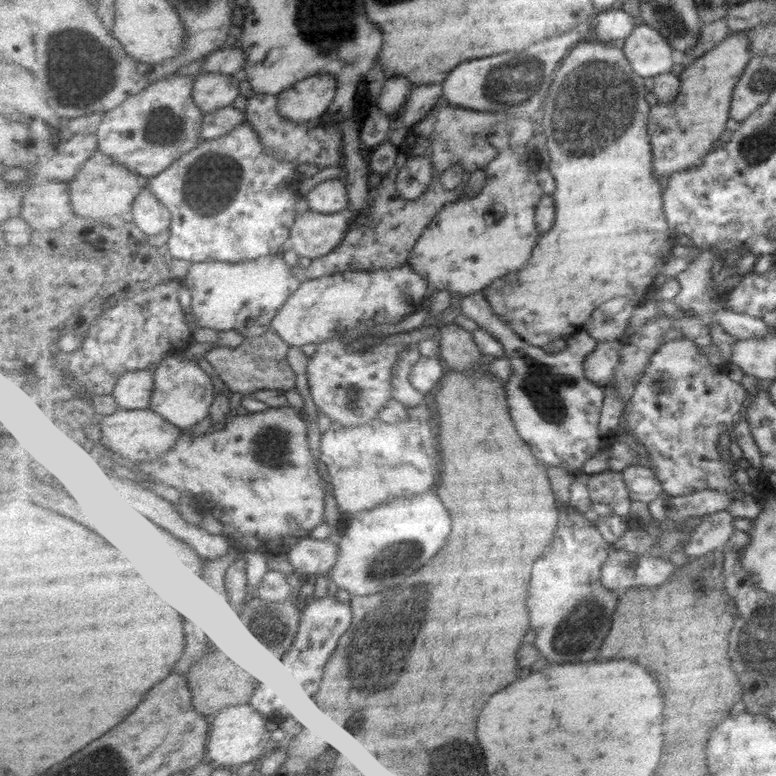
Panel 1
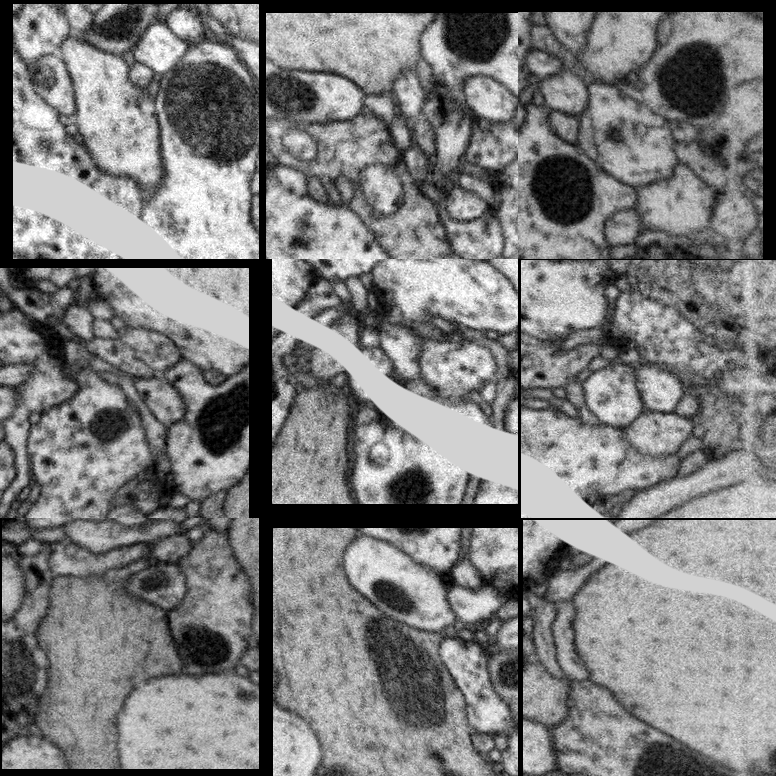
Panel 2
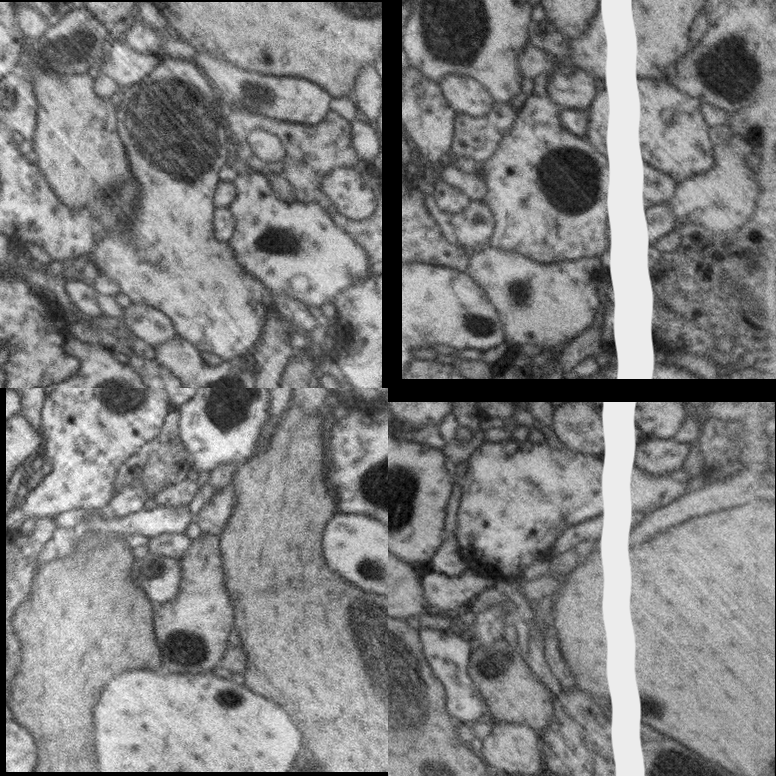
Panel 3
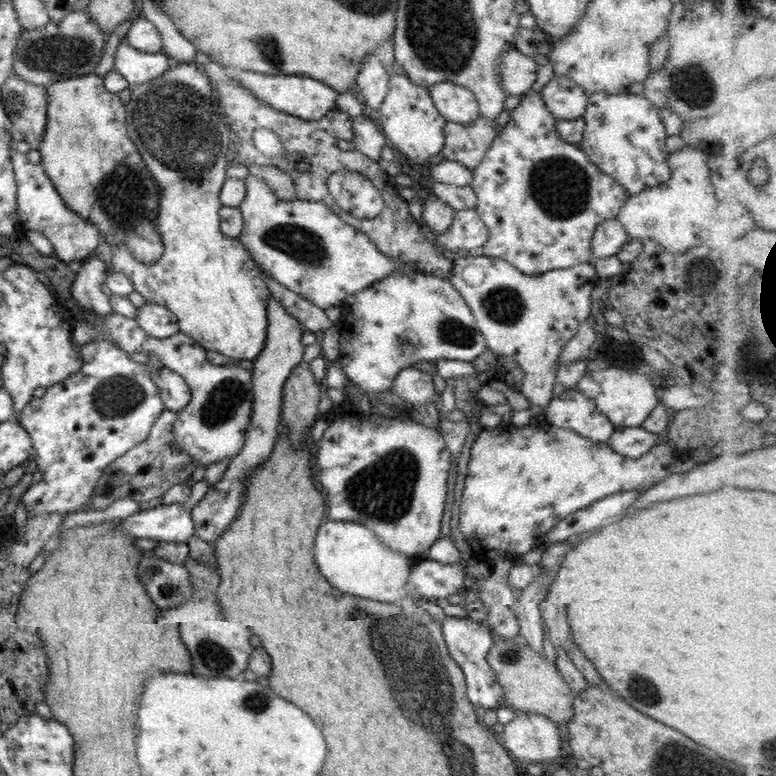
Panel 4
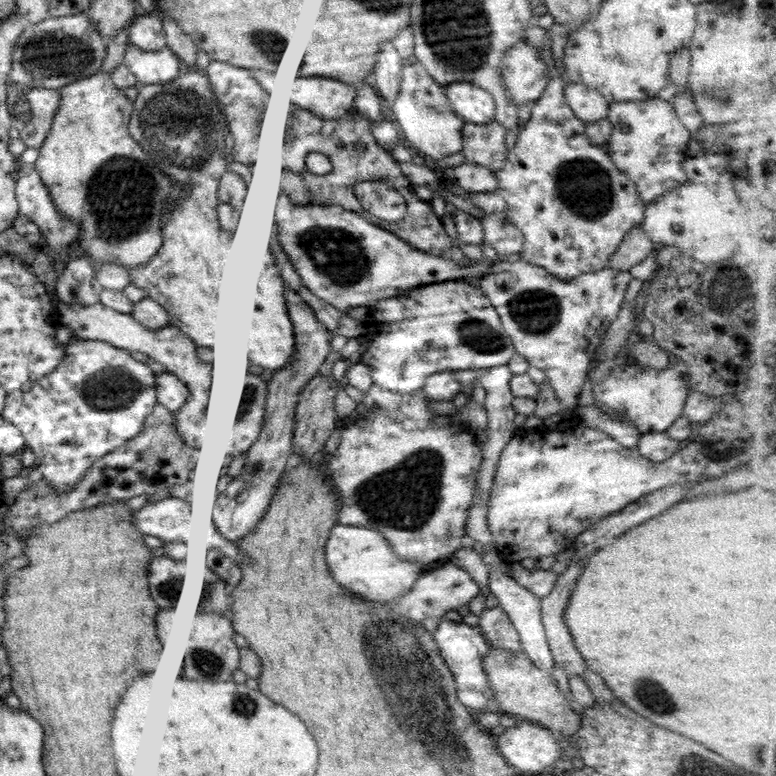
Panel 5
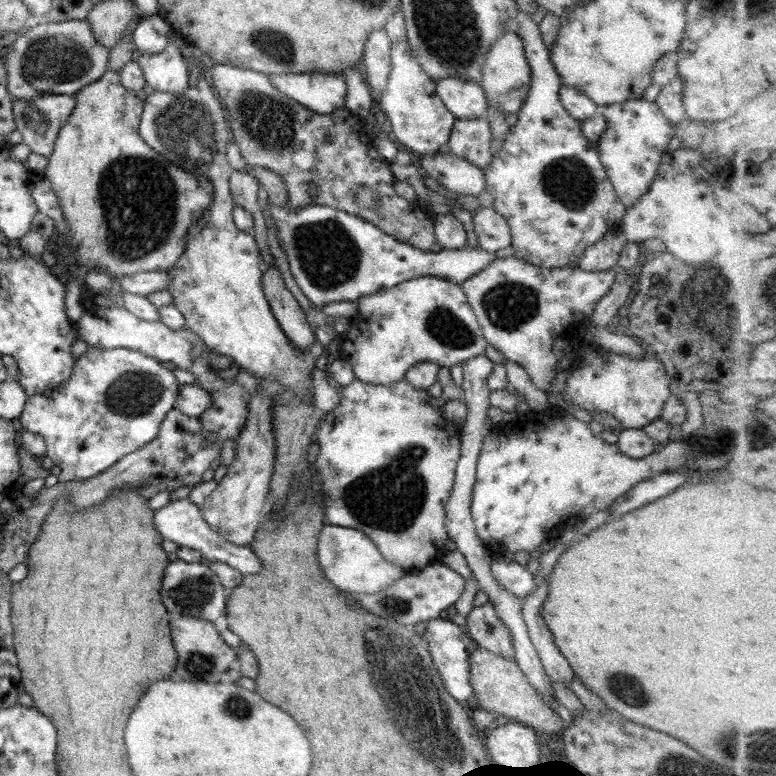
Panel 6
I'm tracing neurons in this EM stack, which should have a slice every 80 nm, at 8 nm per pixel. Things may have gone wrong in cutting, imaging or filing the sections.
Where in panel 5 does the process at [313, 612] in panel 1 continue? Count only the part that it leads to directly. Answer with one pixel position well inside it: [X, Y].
[461, 646]

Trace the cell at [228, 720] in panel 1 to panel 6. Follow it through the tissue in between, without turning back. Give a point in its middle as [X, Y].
[515, 747]

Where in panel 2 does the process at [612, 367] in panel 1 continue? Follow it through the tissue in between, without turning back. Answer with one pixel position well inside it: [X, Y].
[165, 402]

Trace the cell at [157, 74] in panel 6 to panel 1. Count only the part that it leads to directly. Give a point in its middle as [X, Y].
[647, 51]

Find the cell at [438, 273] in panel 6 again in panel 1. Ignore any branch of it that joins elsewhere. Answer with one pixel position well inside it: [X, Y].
[468, 246]

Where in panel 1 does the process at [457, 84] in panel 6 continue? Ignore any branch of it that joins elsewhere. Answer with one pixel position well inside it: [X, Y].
[305, 102]

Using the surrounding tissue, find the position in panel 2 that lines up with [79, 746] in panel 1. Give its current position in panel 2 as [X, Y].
[686, 740]

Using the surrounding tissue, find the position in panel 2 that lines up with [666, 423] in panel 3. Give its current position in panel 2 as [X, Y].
[661, 398]

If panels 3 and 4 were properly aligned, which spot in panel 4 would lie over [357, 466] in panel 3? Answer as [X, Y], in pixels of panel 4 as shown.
[353, 469]

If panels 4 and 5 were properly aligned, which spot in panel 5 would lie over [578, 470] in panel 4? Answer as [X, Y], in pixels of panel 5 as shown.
[608, 475]

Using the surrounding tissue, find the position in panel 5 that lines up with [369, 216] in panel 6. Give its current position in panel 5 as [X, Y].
[384, 220]

